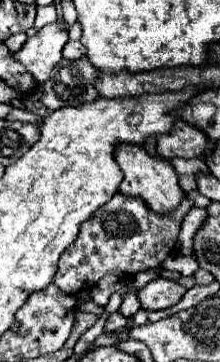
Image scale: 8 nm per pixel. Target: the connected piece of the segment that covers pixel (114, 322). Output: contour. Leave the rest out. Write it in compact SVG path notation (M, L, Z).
M112 313L108 319L106 319L106 325L104 325L104 333L114 333L118 329L122 329L126 325L126 319L120 317L120 313Z

